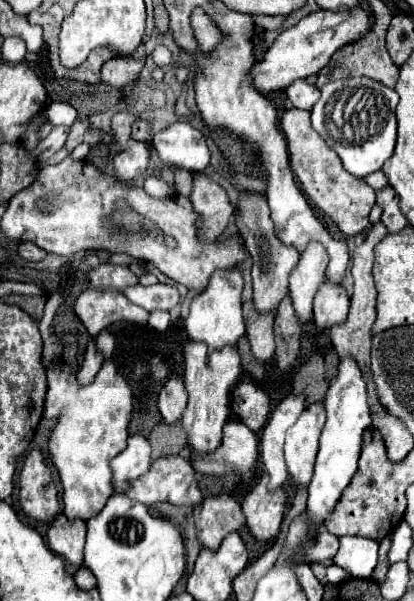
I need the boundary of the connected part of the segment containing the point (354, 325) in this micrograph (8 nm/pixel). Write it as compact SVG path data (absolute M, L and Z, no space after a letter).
M379 222L375 224L365 242L353 252L353 266L351 266L351 274L353 274L353 298L351 298L351 310L349 310L349 318L345 324L341 326L333 326L331 330L331 342L333 342L333 348L339 356L339 360L345 360L345 358L353 358L357 362L357 366L361 368L363 372L363 380L371 382L371 374L369 374L369 350L371 350L371 326L375 322L375 298L377 298L377 290L375 290L375 284L373 284L373 274L371 274L371 268L373 268L373 248L377 242L381 242L381 238L385 236L385 226Z

